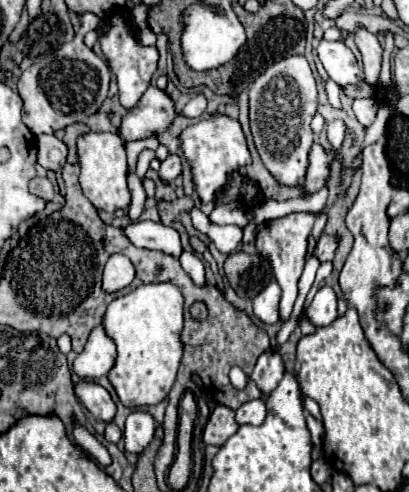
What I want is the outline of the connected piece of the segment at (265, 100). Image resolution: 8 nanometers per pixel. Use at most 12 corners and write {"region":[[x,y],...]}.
{"region":[[304,56],[260,74],[248,92],[264,166],[298,186],[318,88]]}

